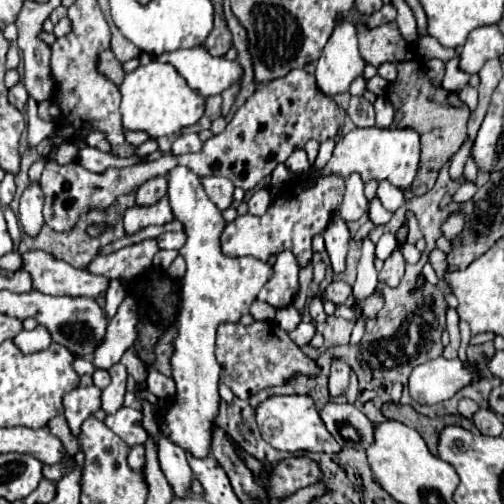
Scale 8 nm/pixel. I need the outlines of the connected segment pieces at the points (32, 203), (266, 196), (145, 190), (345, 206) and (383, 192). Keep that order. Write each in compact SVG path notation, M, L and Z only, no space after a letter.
M28 187L20 197L18 219L22 223L24 233L30 237L36 237L44 225L42 205L44 205L44 193L40 187Z
M258 189L248 201L250 215L264 215L268 207L270 207L270 191L268 189Z
M154 177L154 179L150 179L150 181L146 181L144 185L138 187L136 203L144 205L144 207L154 205L162 197L166 197L166 191L168 191L168 179L166 177Z
M352 173L346 179L346 191L338 213L344 221L358 221L366 209L368 209L368 201L364 197L364 181L360 179L360 175Z
M382 181L382 183L378 185L378 199L380 199L382 205L384 205L388 211L392 211L392 213L406 203L406 197L404 197L402 189L392 187L388 181Z

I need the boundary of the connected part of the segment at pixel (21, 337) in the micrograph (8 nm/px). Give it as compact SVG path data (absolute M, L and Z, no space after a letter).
M36 327L32 331L22 331L14 337L14 343L22 349L22 353L34 353L34 351L42 351L52 343L52 337L48 335L46 327Z

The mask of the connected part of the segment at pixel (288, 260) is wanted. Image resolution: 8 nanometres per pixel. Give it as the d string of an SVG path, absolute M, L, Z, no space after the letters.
M282 251L274 263L274 275L272 279L262 287L258 293L258 299L282 309L292 305L292 301L298 295L298 263L292 251Z

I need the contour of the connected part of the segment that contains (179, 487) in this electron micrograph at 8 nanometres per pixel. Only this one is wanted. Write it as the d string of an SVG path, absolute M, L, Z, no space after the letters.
M164 435L158 441L158 457L160 457L160 467L170 481L174 493L178 497L188 497L188 487L192 481L192 469L186 461L186 451L182 447L176 447L172 439L164 439Z

